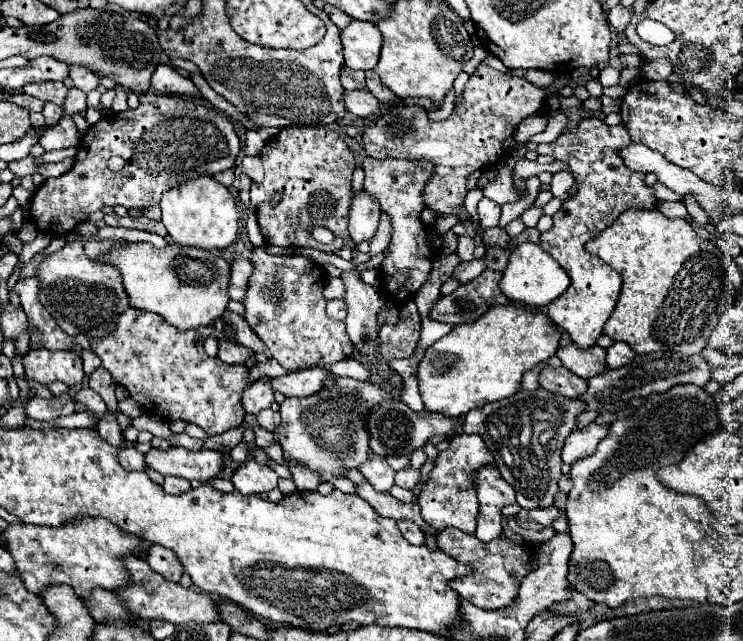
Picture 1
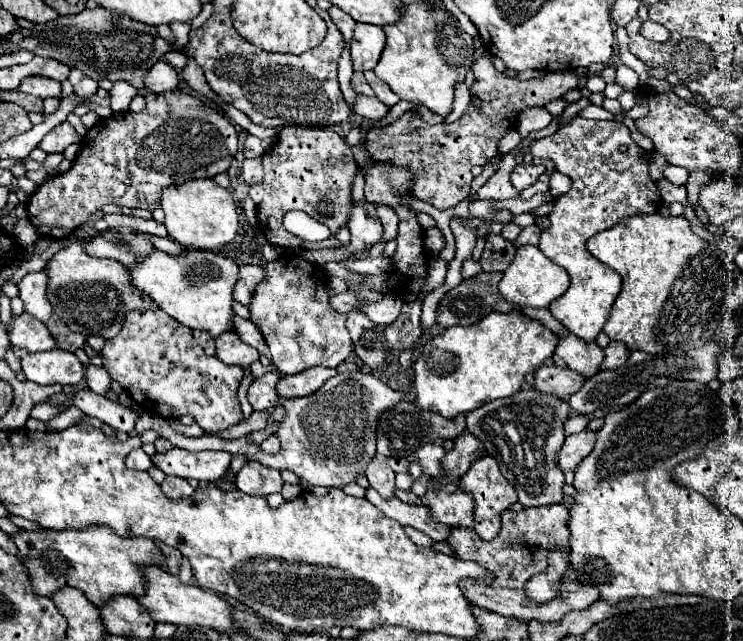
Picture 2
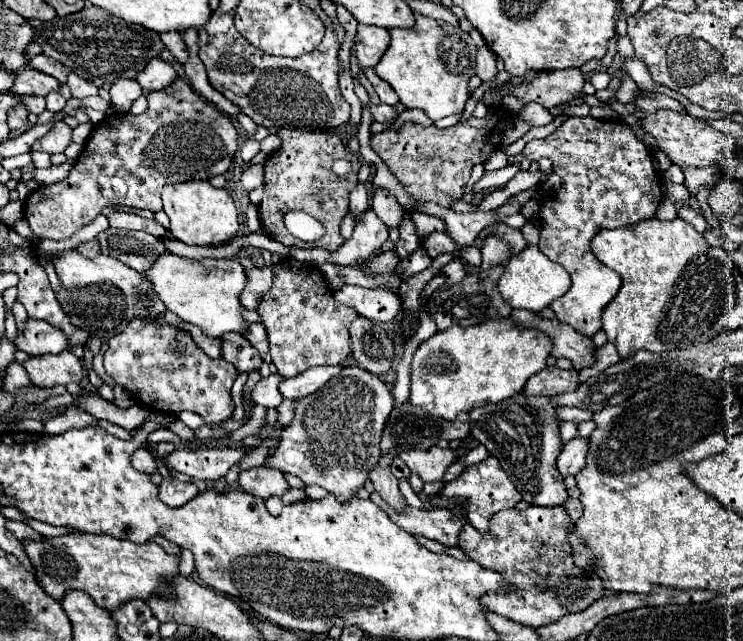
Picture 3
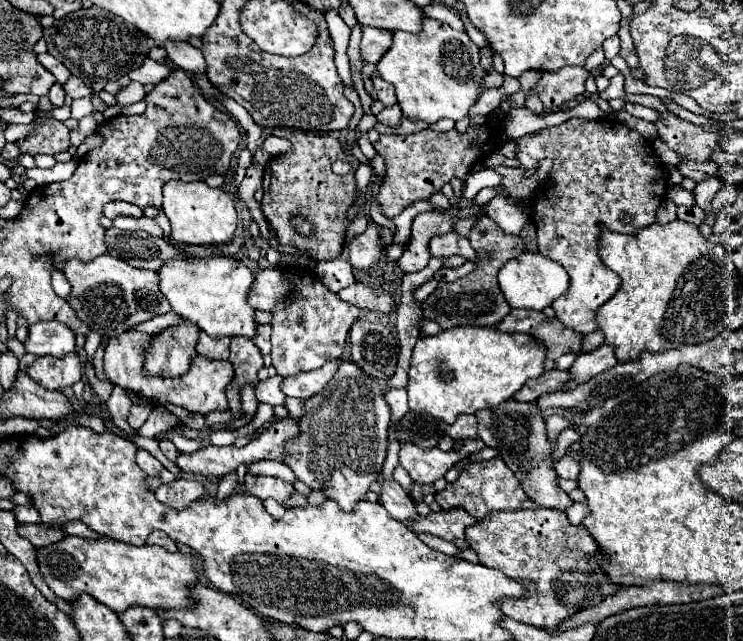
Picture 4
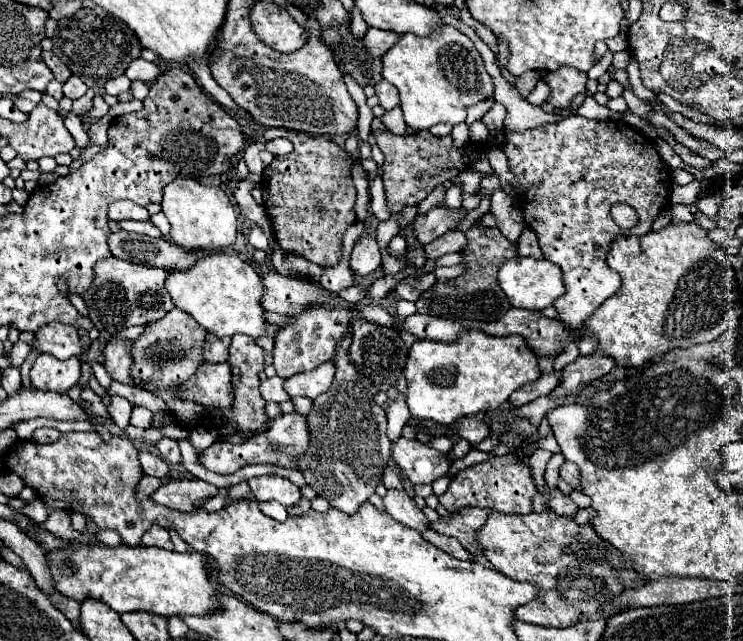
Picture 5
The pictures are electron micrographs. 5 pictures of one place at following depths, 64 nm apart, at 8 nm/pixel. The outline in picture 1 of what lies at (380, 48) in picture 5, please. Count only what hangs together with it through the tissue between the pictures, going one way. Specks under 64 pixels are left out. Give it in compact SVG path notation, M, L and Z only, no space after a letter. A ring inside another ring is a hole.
M352 20L342 30L342 46L346 66L352 70L372 70L378 64L382 36L376 24Z

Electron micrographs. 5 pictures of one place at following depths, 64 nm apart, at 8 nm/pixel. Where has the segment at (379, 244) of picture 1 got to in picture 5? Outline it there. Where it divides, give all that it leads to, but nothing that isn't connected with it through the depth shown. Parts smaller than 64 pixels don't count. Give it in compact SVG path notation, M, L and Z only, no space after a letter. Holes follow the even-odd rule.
M428 130L416 132L412 136L394 136L392 132L372 132L378 148L384 154L384 164L382 164L382 180L384 180L384 190L386 190L386 200L390 212L400 212L406 206L416 206L420 200L424 200L438 184L452 180L464 170L462 164L462 148L454 148L452 136L442 136L436 138Z

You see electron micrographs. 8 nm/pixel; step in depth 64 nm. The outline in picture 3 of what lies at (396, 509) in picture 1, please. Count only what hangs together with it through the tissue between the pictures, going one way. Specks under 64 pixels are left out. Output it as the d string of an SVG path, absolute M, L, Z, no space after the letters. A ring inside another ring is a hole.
M378 492L372 494L372 502L376 502L382 510L386 510L388 516L398 526L402 526L406 532L434 538L446 546L458 546L460 530L464 524L468 524L468 520L464 520L460 516L456 518L450 510L444 510L444 508L434 508L434 510L408 508L406 512L396 514L390 506L386 506L386 502L380 498Z

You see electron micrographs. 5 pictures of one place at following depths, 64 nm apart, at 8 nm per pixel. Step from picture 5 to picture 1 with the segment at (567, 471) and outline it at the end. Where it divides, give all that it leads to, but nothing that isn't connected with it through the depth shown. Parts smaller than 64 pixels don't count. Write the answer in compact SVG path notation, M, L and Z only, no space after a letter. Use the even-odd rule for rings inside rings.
M594 422L582 430L574 430L564 442L562 462L572 466L576 460L592 456L598 442L606 436L606 432L608 432L608 426L598 426Z

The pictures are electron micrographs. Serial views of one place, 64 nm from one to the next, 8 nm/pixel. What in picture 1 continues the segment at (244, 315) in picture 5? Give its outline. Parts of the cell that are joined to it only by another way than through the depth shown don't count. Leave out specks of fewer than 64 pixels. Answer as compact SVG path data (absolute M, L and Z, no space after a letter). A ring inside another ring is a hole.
M138 242L120 246L104 258L98 258L98 262L114 264L120 270L124 288L128 290L128 298L134 308L162 314L168 324L180 330L214 326L214 322L222 318L230 302L230 262L208 250L184 248L176 244L158 250L152 244Z

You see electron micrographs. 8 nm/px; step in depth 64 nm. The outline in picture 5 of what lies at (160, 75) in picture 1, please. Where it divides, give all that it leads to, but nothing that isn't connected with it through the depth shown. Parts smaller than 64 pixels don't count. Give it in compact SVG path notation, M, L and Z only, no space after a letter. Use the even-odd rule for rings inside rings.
M134 60L128 68L126 68L126 76L130 80L142 80L142 82L152 82L156 80L160 74L160 68L154 62L146 62L146 60Z

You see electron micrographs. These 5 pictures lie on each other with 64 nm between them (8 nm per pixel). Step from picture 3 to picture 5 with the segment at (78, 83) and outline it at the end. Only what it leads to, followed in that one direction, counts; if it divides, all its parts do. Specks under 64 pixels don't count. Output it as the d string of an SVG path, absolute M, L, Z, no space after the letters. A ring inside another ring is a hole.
M70 76L64 84L62 84L62 90L64 90L64 96L68 96L70 100L78 100L86 94L88 86L78 78L78 76Z

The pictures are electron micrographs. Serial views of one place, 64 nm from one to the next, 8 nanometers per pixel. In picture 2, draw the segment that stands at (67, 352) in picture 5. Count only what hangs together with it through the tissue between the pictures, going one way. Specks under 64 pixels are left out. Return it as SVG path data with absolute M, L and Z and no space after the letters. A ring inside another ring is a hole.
M30 314L22 316L12 316L12 330L10 330L10 342L12 346L24 348L30 354L34 352L46 352L46 350L56 350L58 342L50 334L50 330Z

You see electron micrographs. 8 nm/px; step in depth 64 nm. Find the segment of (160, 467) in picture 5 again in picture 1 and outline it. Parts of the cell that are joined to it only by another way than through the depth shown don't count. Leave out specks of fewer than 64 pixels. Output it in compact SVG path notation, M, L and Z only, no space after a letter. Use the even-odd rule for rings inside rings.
M124 448L124 450L120 450L120 464L126 470L146 470L144 454L138 452L136 448Z

